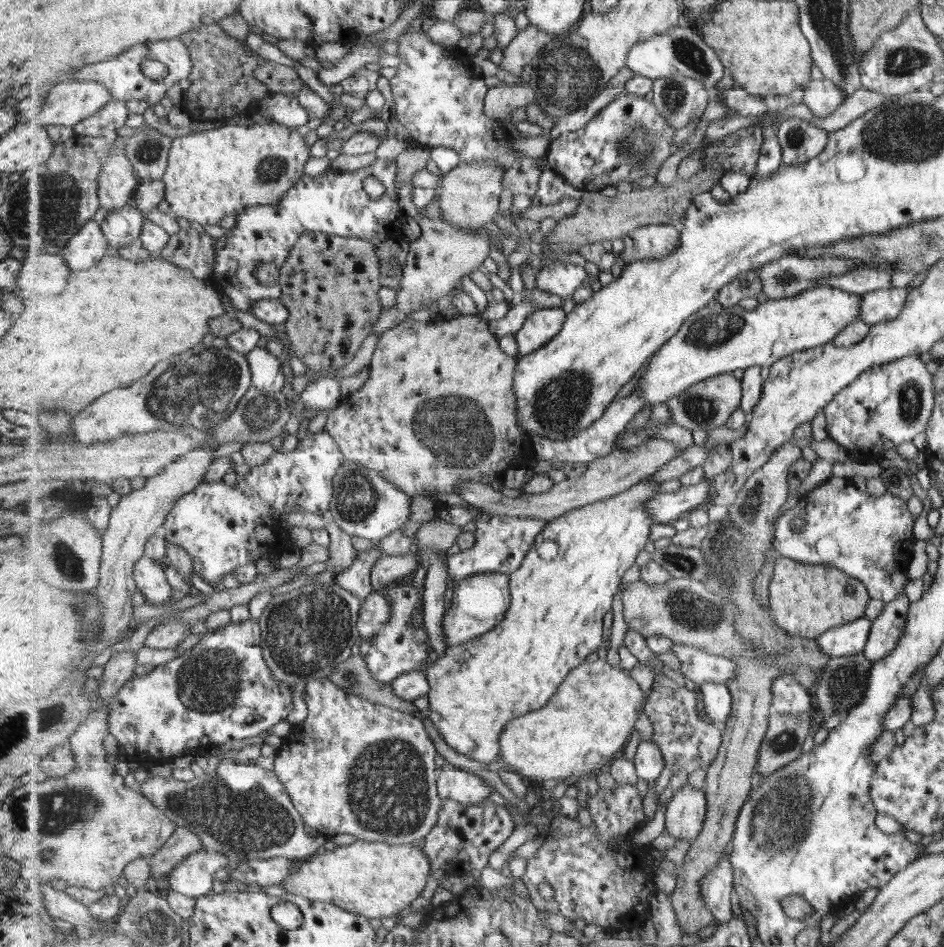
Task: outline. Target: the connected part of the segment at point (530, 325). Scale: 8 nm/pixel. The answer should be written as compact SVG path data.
M547 307L533 312L523 328L515 334L518 353L524 357L552 342L562 331L567 318L568 314L562 308Z

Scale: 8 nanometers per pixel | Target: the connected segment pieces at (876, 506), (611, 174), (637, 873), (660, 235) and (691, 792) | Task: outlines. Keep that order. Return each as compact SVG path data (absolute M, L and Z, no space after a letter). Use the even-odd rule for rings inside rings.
M832 477L821 486L810 490L803 502L798 502L795 507L780 515L776 523L774 548L778 555L802 563L840 568L843 572L861 580L874 601L887 603L897 598L897 594L903 592L907 583L907 556L911 558L911 546L913 546L911 528L913 528L913 520L905 508L903 499L887 492L874 497L856 488L849 478ZM797 517L804 520L805 526L801 532L795 533L791 530L791 520Z
M621 93L585 128L561 134L550 145L550 169L578 190L597 191L628 181L643 184L654 180L658 169L685 144L675 144L677 129L659 113L657 105L645 96Z
M617 784L613 792L598 789L587 799L588 811L593 817L592 828L581 826L579 833L568 834L560 839L544 841L535 854L528 859L527 870L522 881L529 888L534 905L539 911L545 913L559 913L574 922L577 918L585 920L586 924L598 924L603 928L623 930L641 926L647 920L649 898L652 897L653 876L649 862L645 856L650 846L635 846L633 836L637 830L646 825L645 812L643 812L642 797L639 796L636 784ZM546 882L553 888L553 898L544 900L539 894L539 886Z
M677 225L640 227L623 238L624 249L621 256L625 265L639 260L665 258L675 252L679 238L681 231Z
M686 784L674 792L665 812L665 831L678 842L694 842L701 834L708 811L705 787L694 788Z

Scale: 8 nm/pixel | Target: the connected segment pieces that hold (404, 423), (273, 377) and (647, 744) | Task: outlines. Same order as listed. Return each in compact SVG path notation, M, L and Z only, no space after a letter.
M459 314L458 317L455 319L445 319L436 317L435 319L432 318L427 322L418 322L418 321L405 321L401 322L399 326L395 326L395 328L391 328L389 332L385 332L383 336L379 338L379 342L376 348L376 351L374 352L373 358L372 358L372 364L370 367L370 378L365 382L365 384L361 387L361 390L358 390L353 394L353 396L347 396L347 399L345 401L339 402L335 409L331 409L331 412L329 412L327 416L327 422L325 426L325 430L329 432L329 435L333 436L335 440L340 444L341 450L344 452L346 459L353 459L357 461L358 463L361 463L365 465L367 468L372 469L379 469L379 473L381 473L381 476L387 477L387 480L393 481L395 485L399 486L399 488L403 489L409 497L411 497L411 500L415 496L424 496L426 498L430 498L430 500L433 500L439 508L437 509L438 512L440 512L441 501L438 499L438 495L445 495L448 493L455 493L457 490L457 486L459 486L459 483L463 483L463 481L479 481L488 485L496 485L499 480L500 476L507 470L507 468L511 468L513 466L522 466L523 464L529 463L529 460L531 459L531 456L534 455L534 451L532 449L531 444L531 438L527 435L527 433L524 432L524 429L520 426L519 416L517 416L517 396L515 396L515 375L517 372L517 363L519 360L517 360L516 356L509 356L509 354L505 354L501 348L499 348L499 337L496 334L493 334L492 329L490 328L489 321L484 318L481 314L477 315L463 315Z
M261 347L253 348L246 356L252 368L252 382L255 387L262 392L283 392L285 374L281 368L281 356L274 356Z
M652 737L647 740L641 740L637 746L636 756L633 762L636 765L638 778L643 779L647 784L657 782L657 778L666 769L666 763L661 749Z

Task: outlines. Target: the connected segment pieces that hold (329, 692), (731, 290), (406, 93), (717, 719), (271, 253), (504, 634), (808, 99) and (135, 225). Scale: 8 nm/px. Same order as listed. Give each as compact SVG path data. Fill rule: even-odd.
M322 676L319 680L311 679L305 686L305 704L307 705L307 716L305 720L292 727L285 738L287 749L278 749L276 760L274 761L274 772L280 781L285 785L285 791L291 795L291 800L295 803L295 808L301 813L305 824L317 831L320 835L329 837L336 834L352 834L358 840L369 842L387 842L387 844L410 844L425 840L439 822L439 812L443 808L443 798L437 789L437 768L435 768L435 744L429 738L425 724L415 715L399 712L387 706L371 703L369 700L359 696L346 695L345 691L335 685L329 676Z
M753 269L740 274L740 277L727 284L718 294L717 300L725 307L739 304L740 300L757 297L764 292L759 270Z
M415 21L411 22L408 29L398 37L397 56L400 61L395 76L389 80L393 102L395 102L395 118L409 132L411 138L414 138L415 144L444 146L444 148L457 150L462 162L496 158L504 166L504 189L511 190L515 195L525 193L535 199L543 172L539 160L519 155L509 148L509 132L502 121L489 118L485 112L485 100L490 88L487 88L478 70L472 69L467 56L451 47L435 44L435 40L429 38L426 32L427 26L421 25L420 21Z
M709 682L700 686L705 713L711 724L724 728L733 713L734 699L728 684Z
M377 159L366 168L353 172L349 170L328 169L317 176L304 176L299 184L275 205L258 205L247 208L237 215L237 222L227 237L217 239L217 257L213 278L237 310L250 312L257 300L281 299L283 296L280 285L265 286L255 276L257 266L261 262L282 267L289 258L297 240L305 232L325 232L349 238L369 240L375 248L385 244L387 240L397 239L406 223L403 208L397 201L397 166L396 160ZM372 176L386 188L385 194L379 199L371 198L363 182Z
M649 476L645 480L641 480L641 482L637 482L635 486L631 486L629 490L617 494L617 496L611 496L607 500L599 500L595 504L575 508L575 510L571 510L567 514L549 521L549 524L545 526L545 530L537 536L533 548L529 550L521 566L513 574L510 574L512 603L501 624L497 625L493 631L487 632L469 643L458 644L458 646L448 648L444 656L438 656L436 660L429 662L428 666L426 666L425 674L430 683L430 692L427 695L430 705L426 707L426 711L429 713L440 736L453 750L473 761L490 765L494 769L502 765L503 759L499 740L505 730L505 726L511 723L513 718L547 707L550 700L557 695L564 680L568 679L568 675L574 669L580 667L581 664L584 664L585 658L589 654L597 653L601 642L603 642L603 616L611 611L613 598L619 592L619 584L621 584L625 572L635 564L637 554L641 550L645 550L645 544L647 544L647 540L650 540L651 532L653 532L655 520L653 520L653 516L651 516L651 512L647 508L647 500L651 499L653 495L657 495L659 486L659 482L653 480L652 476Z
M816 76L803 86L802 103L813 115L820 118L831 116L845 99L843 88L839 88L833 80Z
M125 206L124 208L115 209L108 212L105 220L102 222L102 231L108 238L108 246L111 252L118 248L129 246L133 240L140 238L145 222L147 221L145 214L138 208L133 206Z

